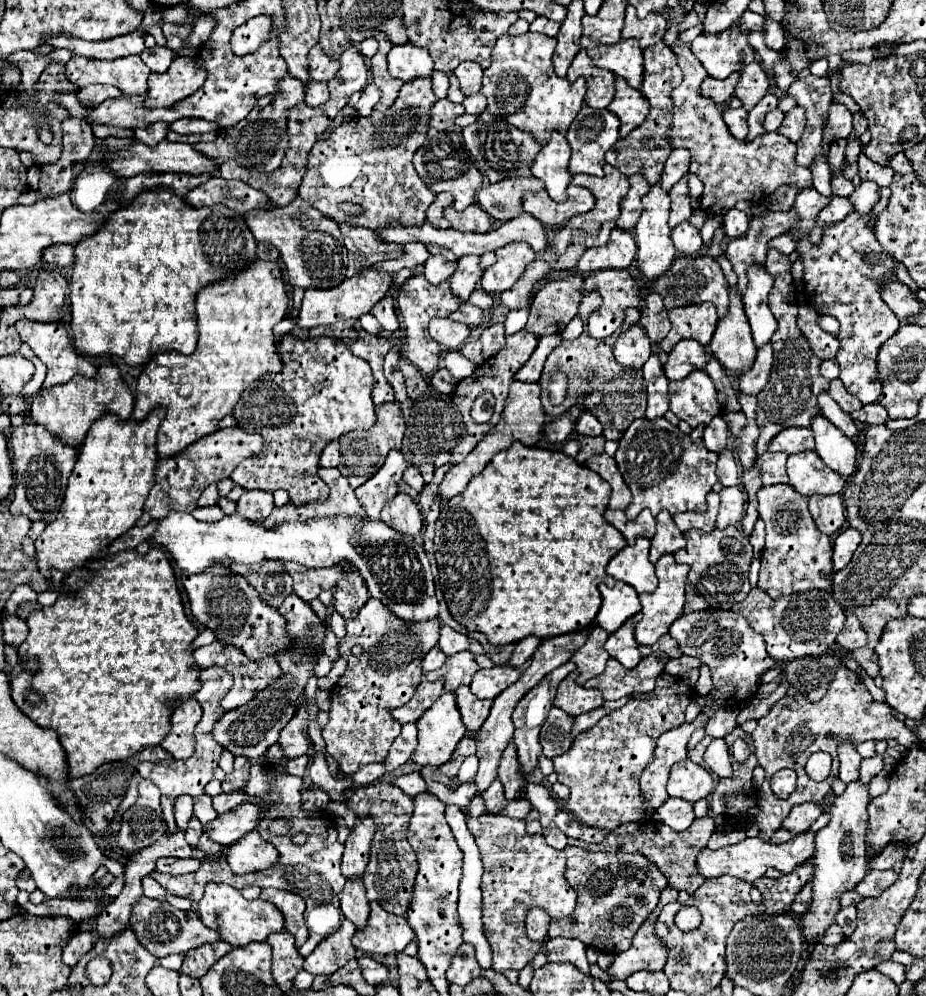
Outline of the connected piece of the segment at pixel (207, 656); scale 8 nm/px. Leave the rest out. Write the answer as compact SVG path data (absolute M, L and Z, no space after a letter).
M219 640L209 644L209 646L201 646L193 652L193 658L197 662L199 668L211 668L211 666L223 666L227 672L231 672L233 676L233 686L231 690L223 696L223 710L233 710L237 706L243 706L247 704L259 690L263 690L265 686L269 686L269 682L277 676L281 676L281 668L277 664L275 658L263 658L259 662L247 658L239 648L233 648L233 646L227 646L227 644L221 644Z

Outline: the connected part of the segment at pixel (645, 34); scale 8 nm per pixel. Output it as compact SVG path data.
M629 4L625 12L625 26L623 26L623 38L637 38L641 48L649 48L657 42L663 42L663 36L667 32L667 20L663 14L651 12L647 18L637 18L635 8Z

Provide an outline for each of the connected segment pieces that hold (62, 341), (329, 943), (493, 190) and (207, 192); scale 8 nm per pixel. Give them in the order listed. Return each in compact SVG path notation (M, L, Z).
M19 320L17 332L21 340L31 346L35 356L43 360L47 366L47 378L41 386L43 390L53 388L55 384L65 384L75 374L81 372L79 368L81 356L75 354L63 324L59 322L41 324L31 320Z
M343 920L341 928L327 936L311 956L305 958L305 970L311 974L333 974L341 966L345 966L351 958L355 958L357 950L351 944L351 938L355 934L355 924L349 920Z
M507 178L503 182L481 188L477 192L477 202L493 218L507 222L523 212L521 202L525 192L539 194L543 188L543 182L539 182L537 178Z
M213 176L203 186L189 190L183 200L193 208L205 208L213 204L225 204L227 208L245 214L251 208L269 208L267 196L241 180L225 180L221 176Z

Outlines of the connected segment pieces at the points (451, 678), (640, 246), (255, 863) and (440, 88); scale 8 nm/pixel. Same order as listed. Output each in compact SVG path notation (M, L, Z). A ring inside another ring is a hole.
M461 652L455 656L447 656L447 662L435 670L425 674L425 680L437 680L437 678L445 678L445 690L453 692L459 686L469 686L473 674L479 670L477 662L473 660L471 652Z
M659 184L651 186L651 190L643 196L643 214L635 226L635 242L637 242L637 268L645 276L647 282L663 276L673 260L675 260L675 246L671 242L671 230L667 226L669 220L669 194L659 188Z
M253 830L249 836L231 846L227 862L235 874L261 872L279 862L279 852L273 844L263 840L257 830Z
M433 72L431 80L433 80L433 92L435 92L435 96L437 96L437 98L447 98L447 86L449 86L447 74L443 74L443 72Z

